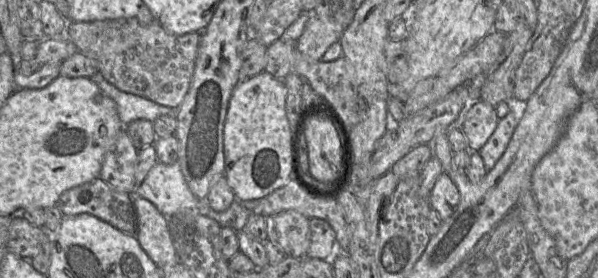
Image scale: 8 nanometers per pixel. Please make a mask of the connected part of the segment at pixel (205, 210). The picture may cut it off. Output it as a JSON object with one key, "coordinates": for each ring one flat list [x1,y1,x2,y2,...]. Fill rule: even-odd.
{"coordinates":[[157,161,155,165,150,169,143,182,138,187,136,187,132,193,132,196,133,198,141,197,149,200,167,218,172,218,174,215,179,215,187,211,200,210,201,213,216,220,222,226,222,228,228,225,229,221,233,219,233,216,243,207,249,209,251,213,258,211,259,202,259,200,240,201,236,199,232,205,224,211,217,212,212,210,209,208,209,206,206,205,206,200,199,200,191,192,182,174,182,170,178,161,170,165]]}

